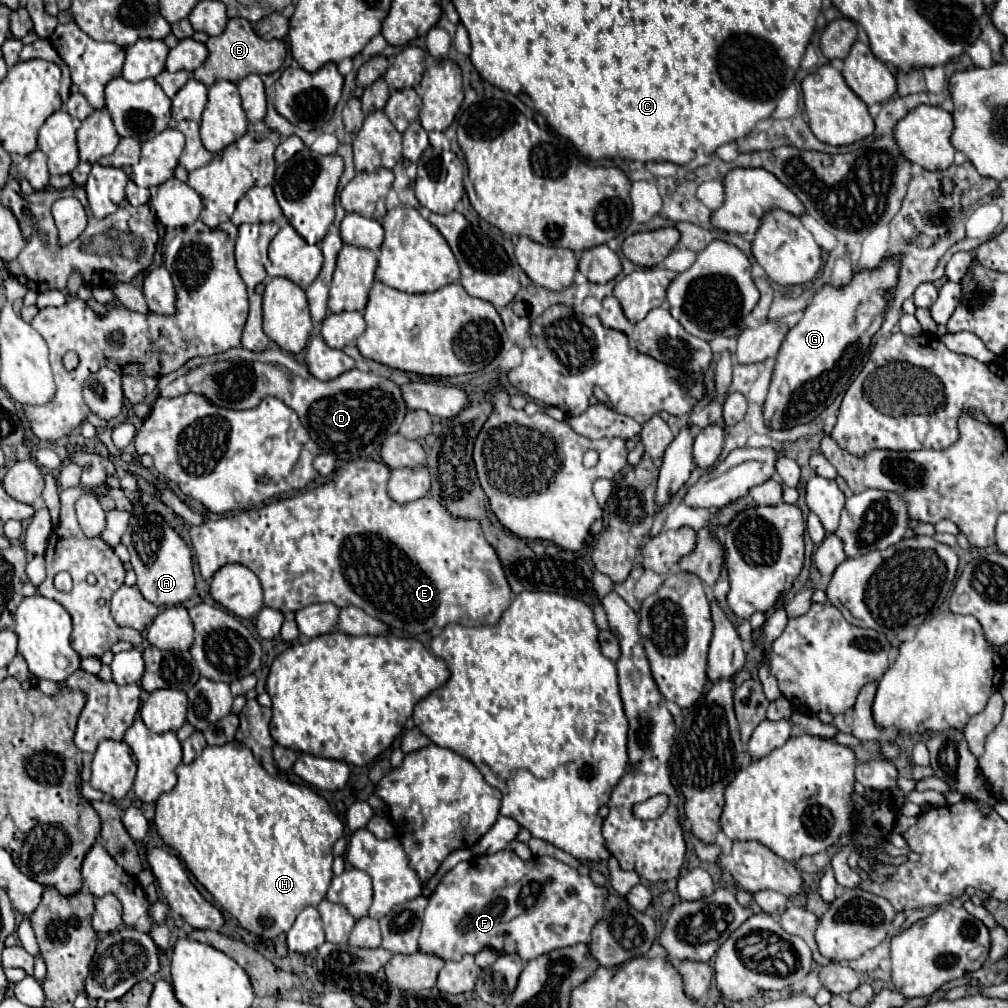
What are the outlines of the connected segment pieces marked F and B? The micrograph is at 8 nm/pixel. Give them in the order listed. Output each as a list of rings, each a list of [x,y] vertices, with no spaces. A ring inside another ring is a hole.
[[[511,850],[475,856],[447,872],[431,894],[423,916],[419,948],[443,960],[461,960],[465,954],[477,954],[483,948],[495,948],[501,954],[519,954],[523,962],[529,962],[557,948],[581,942],[589,944],[593,926],[603,920],[603,904],[607,896],[609,890],[605,886],[597,886],[589,876],[579,874],[575,868],[551,856],[521,860]]]
[[[229,18],[225,30],[221,36],[215,36],[215,38],[209,38],[207,40],[207,50],[209,50],[209,56],[207,60],[193,72],[193,78],[203,82],[205,86],[211,86],[213,82],[217,80],[229,80],[229,82],[239,82],[243,80],[245,76],[249,74],[271,74],[275,70],[281,68],[283,60],[285,60],[285,44],[281,40],[263,40],[259,38],[251,24],[243,18]]]

